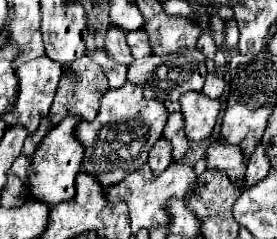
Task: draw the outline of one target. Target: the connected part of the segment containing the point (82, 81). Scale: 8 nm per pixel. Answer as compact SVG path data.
M88 56L84 58L78 58L76 62L72 62L72 72L68 76L62 76L60 78L60 86L58 86L58 92L56 92L56 98L54 98L54 104L50 108L50 114L46 116L46 120L40 124L40 132L38 134L30 134L24 142L24 156L32 156L34 150L38 148L40 140L44 138L44 134L48 132L48 124L60 124L60 120L64 120L68 114L72 116L80 116L82 120L86 122L92 122L92 118L96 118L98 114L98 108L100 108L100 98L106 94L108 90L108 78L102 70L100 64L92 62Z

